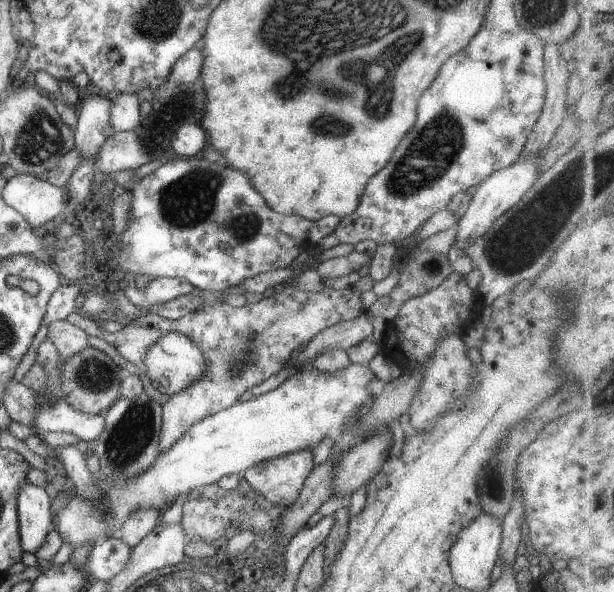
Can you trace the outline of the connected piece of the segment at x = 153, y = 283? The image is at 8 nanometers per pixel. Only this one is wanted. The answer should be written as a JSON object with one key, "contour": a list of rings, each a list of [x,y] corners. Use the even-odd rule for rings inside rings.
{"contour":[[[159,277],[147,282],[147,286],[141,290],[135,288],[135,282],[127,282],[122,287],[122,292],[133,306],[145,310],[151,304],[163,304],[177,296],[191,293],[192,286],[183,279]]]}

